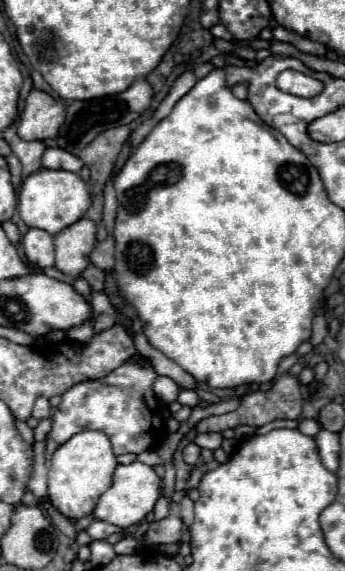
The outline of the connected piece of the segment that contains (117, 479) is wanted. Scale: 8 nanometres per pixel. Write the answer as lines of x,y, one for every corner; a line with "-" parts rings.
132,462
128,466
122,466
118,464
116,472
114,472
114,482
112,486
100,496
96,508
94,508
94,516
98,520
104,520
104,522
110,522
118,528
130,528
138,522
142,522
152,510
154,510
154,504
160,496
160,488
162,488
162,480
158,478
158,474
142,464
142,462

